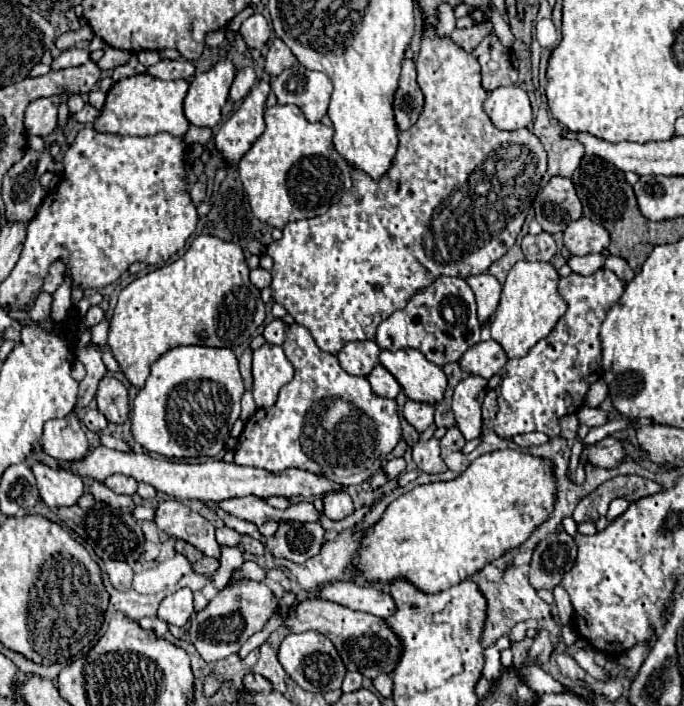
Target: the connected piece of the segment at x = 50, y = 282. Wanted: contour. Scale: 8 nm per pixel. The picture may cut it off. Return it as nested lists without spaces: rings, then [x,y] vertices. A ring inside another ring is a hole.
[[[53,262],[51,270],[47,272],[47,278],[43,278],[41,292],[53,294],[63,284],[63,278],[65,278],[65,266],[63,266],[63,262]]]

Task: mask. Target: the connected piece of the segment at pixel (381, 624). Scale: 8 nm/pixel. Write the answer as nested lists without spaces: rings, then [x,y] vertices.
[[[313,598],[313,600],[297,602],[295,606],[289,606],[287,612],[281,614],[281,618],[283,618],[283,626],[289,632],[315,630],[315,632],[321,632],[323,636],[331,638],[333,646],[339,650],[339,656],[343,658],[345,668],[353,670],[353,672],[361,672],[367,678],[375,678],[381,672],[389,674],[401,658],[401,642],[391,632],[391,628],[385,624],[385,620],[377,618],[373,614],[355,612],[355,610],[349,610],[335,602]]]

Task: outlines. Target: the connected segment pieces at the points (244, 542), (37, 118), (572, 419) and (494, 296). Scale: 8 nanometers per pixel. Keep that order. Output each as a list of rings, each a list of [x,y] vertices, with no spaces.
[[[247,534],[241,536],[241,548],[245,552],[249,552],[249,554],[263,554],[265,552],[265,546],[259,540],[255,540],[255,538],[247,536]]]
[[[61,96],[53,98],[39,98],[31,102],[25,110],[25,128],[29,134],[35,136],[47,136],[57,126],[57,106],[61,102]]]
[[[567,414],[567,416],[563,416],[560,420],[560,436],[562,438],[575,438],[578,427],[579,421],[576,414]]]
[[[477,274],[467,278],[467,284],[475,292],[477,298],[477,312],[479,312],[479,322],[489,322],[495,316],[495,310],[499,308],[499,298],[501,298],[501,284],[497,282],[495,276],[491,274]]]

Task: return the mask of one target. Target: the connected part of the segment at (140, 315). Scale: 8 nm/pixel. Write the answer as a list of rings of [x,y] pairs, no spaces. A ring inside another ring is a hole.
[[[201,234],[177,262],[133,280],[119,292],[107,344],[129,382],[143,388],[151,364],[169,348],[191,344],[247,348],[263,320],[265,304],[259,288],[249,280],[241,246]]]

